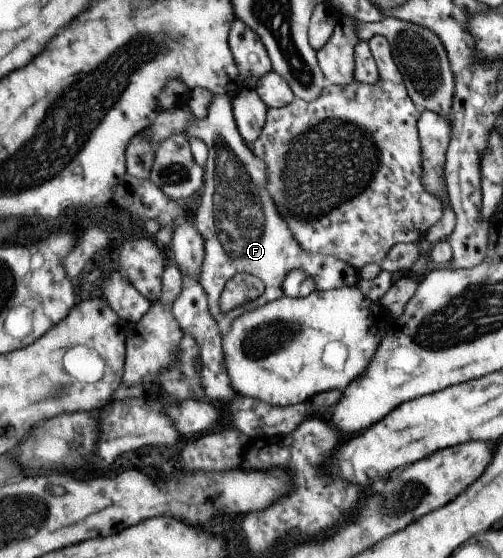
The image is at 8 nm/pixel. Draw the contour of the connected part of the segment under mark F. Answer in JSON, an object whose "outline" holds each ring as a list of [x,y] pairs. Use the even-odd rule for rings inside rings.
{"outline":[[[212,94],[212,99],[210,99],[208,109],[206,109],[206,117],[198,121],[198,119],[192,116],[192,119],[188,121],[188,127],[186,127],[184,133],[188,138],[197,137],[200,141],[203,141],[207,149],[207,158],[205,165],[202,167],[202,193],[200,193],[200,204],[194,213],[193,226],[204,242],[204,257],[200,265],[197,282],[202,288],[204,295],[206,295],[208,313],[210,313],[210,317],[214,318],[220,336],[228,331],[228,327],[230,327],[230,323],[234,321],[235,316],[240,317],[242,313],[246,313],[246,310],[262,307],[262,305],[266,305],[266,303],[282,297],[282,279],[284,279],[286,273],[292,271],[292,269],[304,271],[304,273],[314,281],[316,290],[331,290],[342,286],[354,286],[359,277],[358,271],[350,267],[347,263],[344,263],[340,258],[336,259],[336,257],[332,256],[306,253],[306,251],[296,243],[296,240],[292,237],[292,233],[290,233],[290,229],[288,229],[288,225],[286,225],[284,221],[280,219],[280,215],[276,213],[274,201],[268,197],[268,193],[266,193],[266,189],[264,189],[264,179],[266,179],[266,175],[264,175],[264,173],[266,173],[266,171],[264,171],[264,167],[266,167],[264,161],[258,159],[258,157],[251,152],[249,145],[242,141],[236,129],[230,98],[231,96],[229,95]],[[239,273],[252,274],[258,277],[263,283],[264,291],[262,295],[254,299],[254,301],[246,301],[246,303],[238,305],[236,309],[233,309],[233,313],[220,313],[220,309],[218,309],[218,299],[225,281],[228,281],[230,277],[234,277],[234,275]]]}

